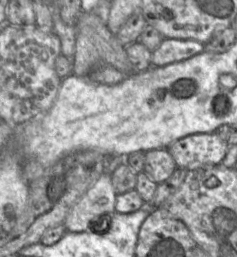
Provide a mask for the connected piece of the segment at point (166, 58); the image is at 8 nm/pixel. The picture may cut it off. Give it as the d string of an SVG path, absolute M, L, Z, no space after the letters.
M165 38L160 46L152 51L151 63L154 67L163 67L189 59L204 51L204 44L196 40Z

